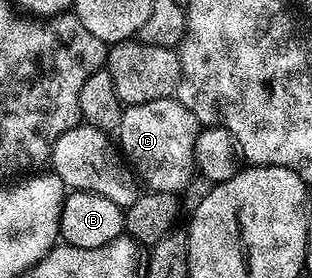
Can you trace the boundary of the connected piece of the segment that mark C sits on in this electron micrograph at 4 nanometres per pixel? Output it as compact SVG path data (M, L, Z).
M178 98L132 103L123 108L117 128L117 147L134 174L136 171L148 183L146 186L150 190L180 193L197 175L195 146L200 130L197 116L185 109Z

